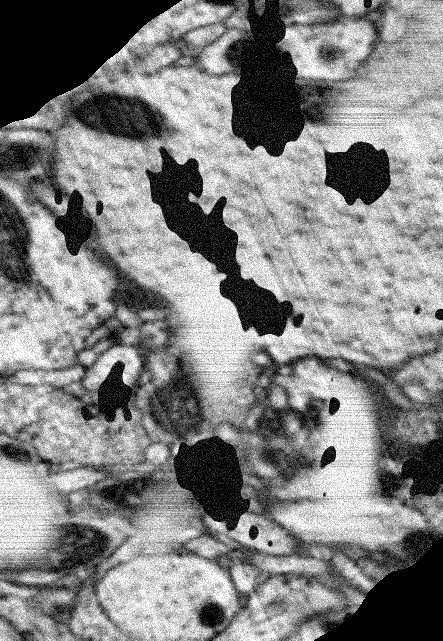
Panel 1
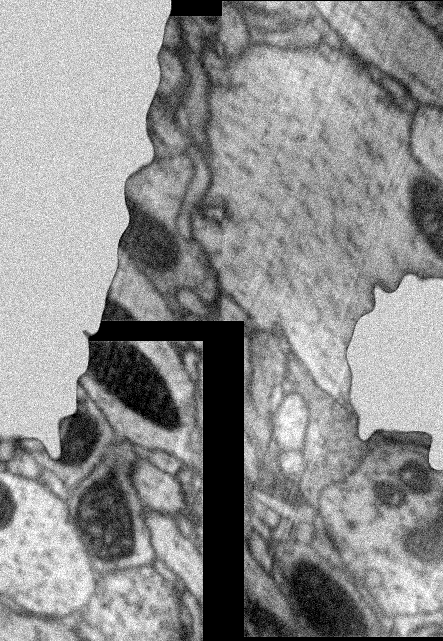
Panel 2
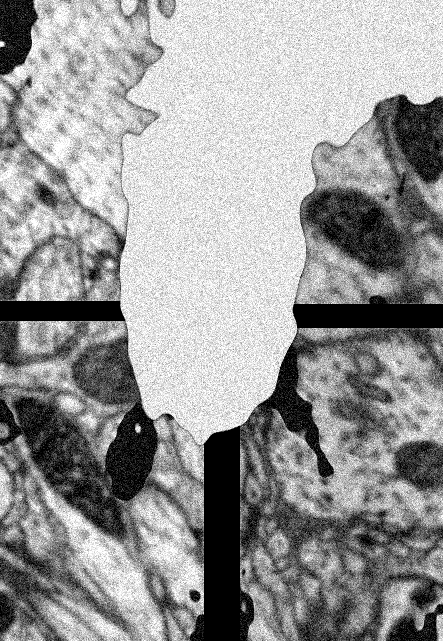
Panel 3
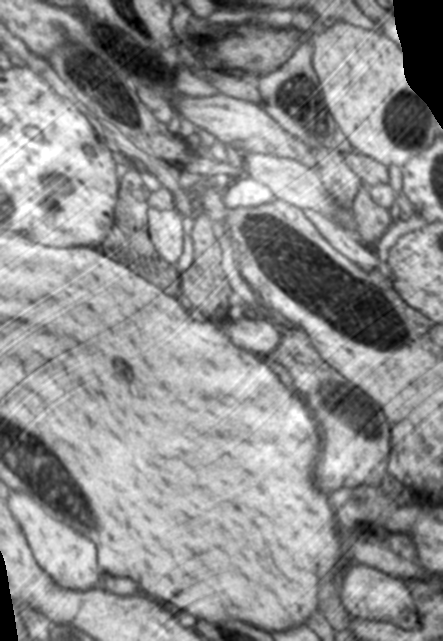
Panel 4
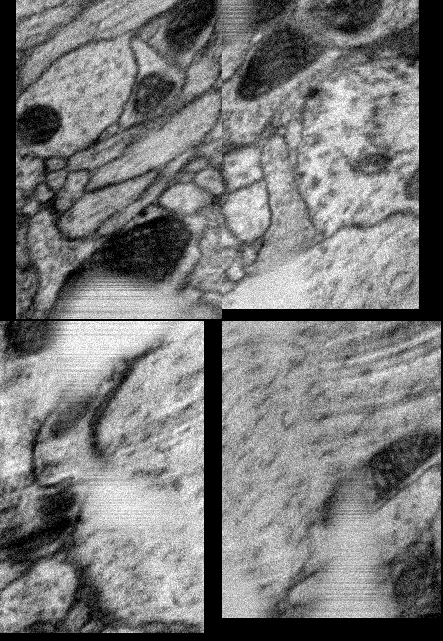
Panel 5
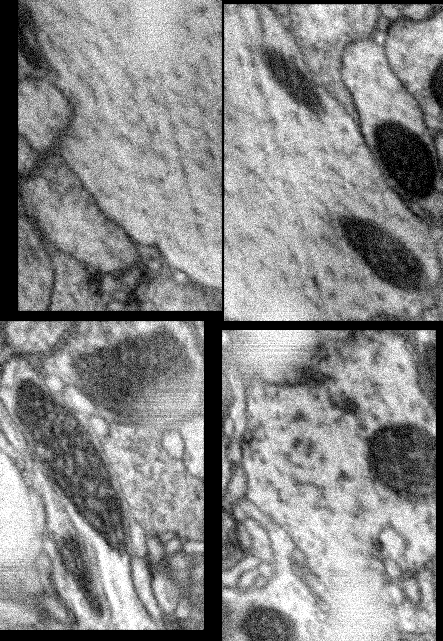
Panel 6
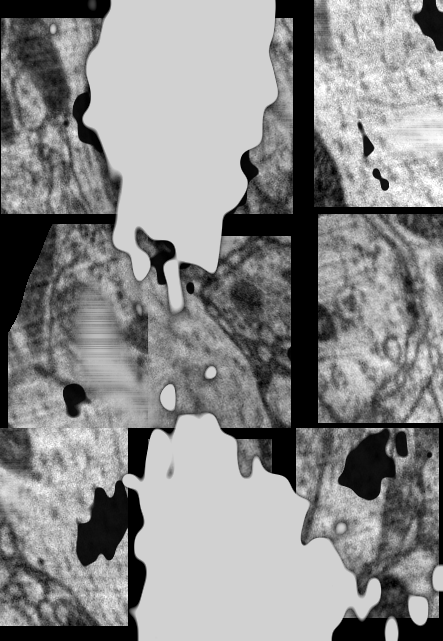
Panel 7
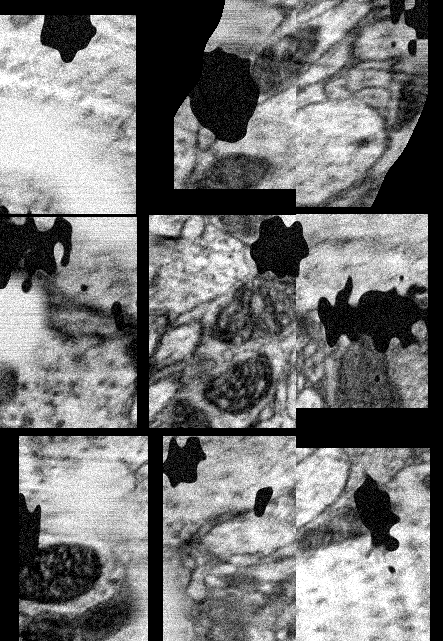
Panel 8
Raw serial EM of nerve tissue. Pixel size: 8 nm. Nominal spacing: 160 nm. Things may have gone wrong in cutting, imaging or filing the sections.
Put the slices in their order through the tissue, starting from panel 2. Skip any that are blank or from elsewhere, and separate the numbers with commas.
2, 4, 5, 7, 1, 8, 6, 3

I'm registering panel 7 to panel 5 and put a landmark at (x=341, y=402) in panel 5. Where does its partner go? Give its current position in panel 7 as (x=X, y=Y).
(x=369, y=124)

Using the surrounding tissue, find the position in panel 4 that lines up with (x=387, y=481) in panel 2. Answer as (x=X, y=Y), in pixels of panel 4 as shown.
(x=63, y=194)

